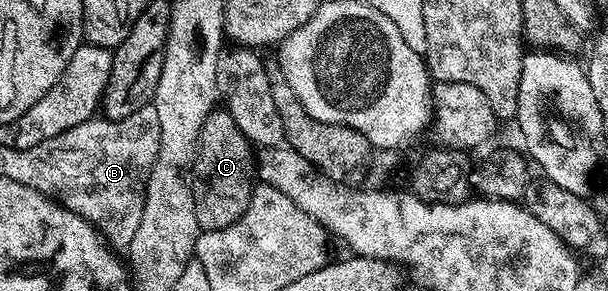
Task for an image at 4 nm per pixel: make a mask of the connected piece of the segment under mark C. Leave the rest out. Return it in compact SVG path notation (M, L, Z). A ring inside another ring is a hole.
M213 108L202 124L200 135L196 137L196 152L190 163L190 185L194 196L194 216L201 231L225 230L242 217L250 204L254 189L254 147L238 124L234 124L234 116L230 116L227 108Z

